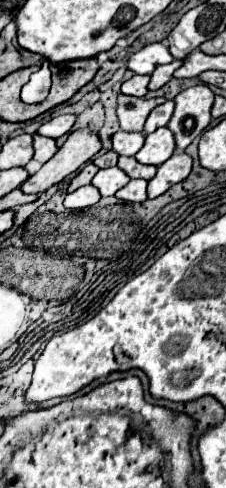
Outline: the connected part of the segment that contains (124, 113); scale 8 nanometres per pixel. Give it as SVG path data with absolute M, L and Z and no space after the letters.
M120 95L118 97L120 129L124 129L128 133L142 131L146 117L160 103L164 103L164 97L156 97L156 99L144 99L144 97L140 97L140 99L134 99L134 97L128 97L128 95Z

